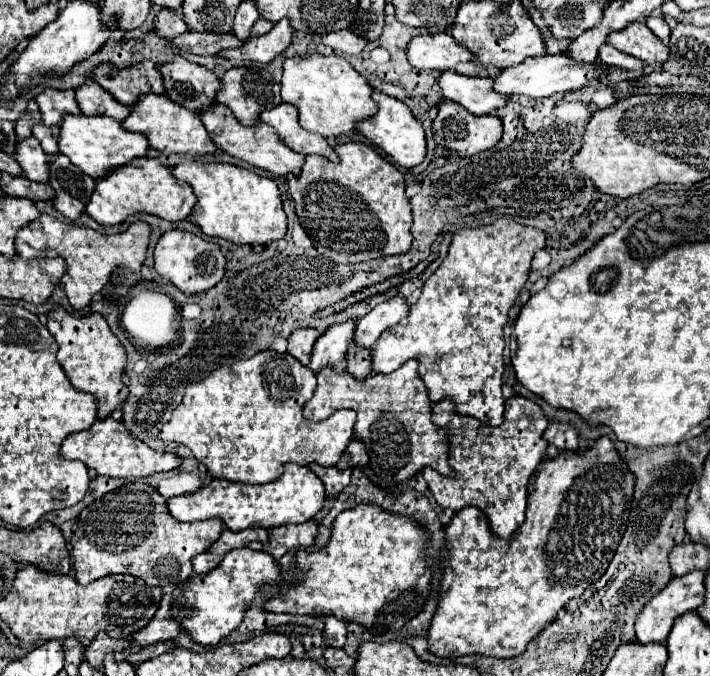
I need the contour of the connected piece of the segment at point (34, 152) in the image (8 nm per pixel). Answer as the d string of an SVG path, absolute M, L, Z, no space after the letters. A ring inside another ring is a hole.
M27 137L21 139L15 147L13 153L15 161L21 165L23 175L27 175L27 179L39 179L39 181L47 181L47 153L39 147L39 141L35 137Z

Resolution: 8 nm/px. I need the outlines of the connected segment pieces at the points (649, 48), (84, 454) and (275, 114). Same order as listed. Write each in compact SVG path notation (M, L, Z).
M629 23L623 31L611 33L607 43L645 63L665 63L669 55L667 45L663 45L643 23Z
M113 417L97 419L89 429L71 435L61 445L61 455L65 459L79 459L89 469L95 469L97 475L107 477L147 477L159 471L171 471L181 465L181 457L175 453L159 453L151 447L147 447L143 441L133 437L121 421L115 421Z
M281 103L281 105L273 107L273 109L261 111L259 119L263 123L271 125L277 131L279 139L287 147L291 147L293 151L303 153L303 155L315 153L315 155L327 157L329 161L337 161L337 155L335 155L333 147L327 143L325 137L315 135L315 133L305 131L303 127L299 127L299 123L297 123L297 111L295 111L293 105Z

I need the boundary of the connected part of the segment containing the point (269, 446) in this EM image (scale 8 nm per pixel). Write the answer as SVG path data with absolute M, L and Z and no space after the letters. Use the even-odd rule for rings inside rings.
M267 349L267 351L259 351L259 353L255 353L253 357L249 357L249 359L245 359L245 361L239 361L239 363L235 363L235 365L231 366L223 365L218 369L215 369L215 371L209 373L203 381L197 381L197 383L187 385L183 401L181 401L181 403L177 405L177 409L173 411L171 421L163 425L163 429L161 429L161 433L159 433L159 439L163 439L163 441L175 441L175 443L183 443L183 445L187 445L187 447L193 451L193 455L195 455L201 463L205 463L205 467L209 469L209 473L211 473L213 477L225 477L225 479L229 479L229 481L269 483L269 481L275 481L275 479L283 473L281 467L283 467L283 463L289 463L289 461L291 461L291 463L299 463L299 465L309 465L309 463L335 465L335 463L339 461L341 453L347 449L349 441L353 439L353 427L355 427L357 413L355 413L353 409L337 409L331 417L327 417L325 421L319 421L319 423L315 423L315 421L311 421L311 419L305 419L301 409L303 409L303 403L311 397L313 385L315 385L315 373L311 373L309 369L305 369L293 355L289 355L289 353L279 355L279 353L269 351L269 349ZM305 381L309 381L311 387L305 387Z

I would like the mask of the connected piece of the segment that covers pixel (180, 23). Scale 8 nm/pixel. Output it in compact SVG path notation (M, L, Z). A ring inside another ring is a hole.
M167 7L157 13L155 29L161 37L167 37L167 39L173 39L189 31L187 23L181 19L181 9L167 9Z

